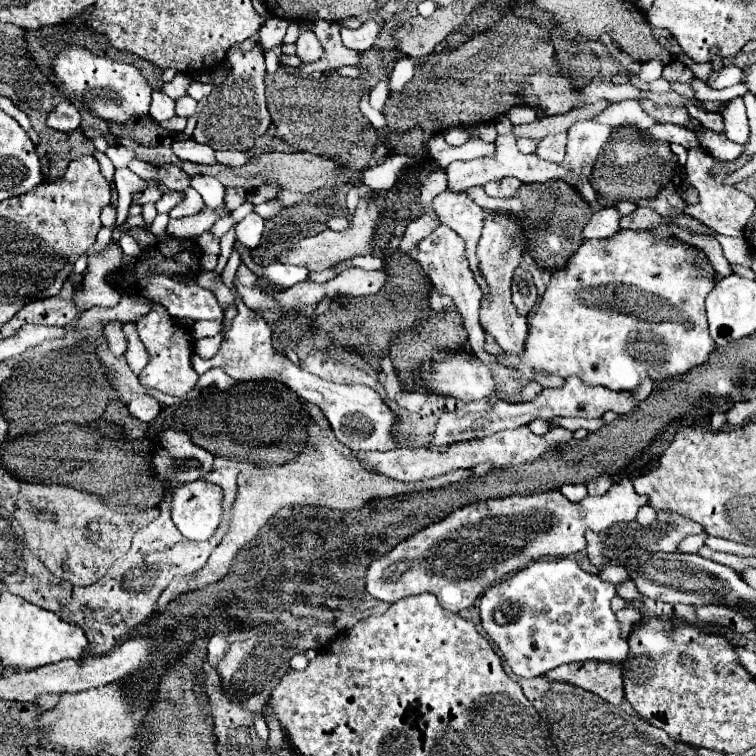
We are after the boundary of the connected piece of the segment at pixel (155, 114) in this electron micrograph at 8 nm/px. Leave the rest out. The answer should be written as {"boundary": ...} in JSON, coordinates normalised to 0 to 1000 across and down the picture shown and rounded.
{"boundary":[[[201,119],[201,135],[198,135],[198,153],[206,161],[222,159],[230,153],[230,132],[220,127],[214,119]]]}

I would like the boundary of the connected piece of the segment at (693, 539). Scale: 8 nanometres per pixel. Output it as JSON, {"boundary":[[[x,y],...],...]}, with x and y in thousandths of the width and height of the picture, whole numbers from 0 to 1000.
{"boundary":[[[929,704],[929,706],[923,706],[923,709],[910,709],[910,712],[905,712],[905,714],[899,717],[897,728],[899,728],[899,730],[923,730],[923,725],[931,722],[931,712],[934,712],[934,704]]]}

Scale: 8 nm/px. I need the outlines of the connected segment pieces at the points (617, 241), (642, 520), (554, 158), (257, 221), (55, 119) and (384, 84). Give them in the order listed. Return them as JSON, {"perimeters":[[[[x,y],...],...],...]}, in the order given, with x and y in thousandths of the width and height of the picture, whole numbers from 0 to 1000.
{"perimeters":[[[[820,304],[807,315],[796,315],[796,317],[772,317],[767,323],[767,328],[749,344],[749,349],[743,354],[735,354],[728,360],[728,373],[722,378],[722,386],[717,389],[712,413],[698,423],[698,444],[693,452],[693,463],[688,468],[680,466],[667,466],[661,463],[656,468],[659,481],[683,489],[683,500],[693,500],[698,505],[706,505],[712,495],[733,495],[741,500],[754,500],[754,497],[765,497],[772,508],[780,511],[799,511],[807,516],[839,516],[849,503],[860,500],[868,508],[878,505],[878,503],[889,503],[897,500],[902,495],[907,495],[910,489],[929,484],[939,466],[947,460],[947,455],[942,455],[942,447],[937,444],[937,429],[934,429],[934,413],[931,413],[931,394],[937,392],[937,386],[947,378],[944,368],[937,368],[931,360],[931,352],[921,344],[921,328],[910,325],[899,317],[886,317],[886,315],[868,315],[860,304]]],[[[853,668],[854,671],[849,671],[841,684],[841,688],[849,694],[849,696],[860,696],[861,692],[868,687],[868,676],[862,671],[857,671],[857,668]]],[[[733,177],[733,180],[722,180],[717,185],[717,190],[709,198],[712,206],[717,206],[725,214],[733,217],[743,217],[746,204],[749,204],[749,177]]],[[[331,280],[320,294],[312,299],[312,320],[336,331],[344,323],[347,312],[347,288],[339,280]]],[[[85,132],[82,138],[77,138],[71,143],[71,148],[66,148],[61,161],[71,172],[93,175],[93,172],[106,169],[106,148],[103,148],[103,143],[93,132]]],[[[513,103],[503,106],[495,116],[492,116],[492,130],[489,130],[489,138],[497,143],[497,146],[505,146],[511,130],[513,130],[516,119],[513,119]]]]}

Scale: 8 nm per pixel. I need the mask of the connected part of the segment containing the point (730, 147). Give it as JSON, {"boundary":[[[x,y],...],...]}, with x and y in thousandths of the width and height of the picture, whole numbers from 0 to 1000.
{"boundary":[[[929,169],[921,175],[921,179],[925,192],[948,212],[968,213],[981,201],[981,192],[963,185],[958,176]]]}

